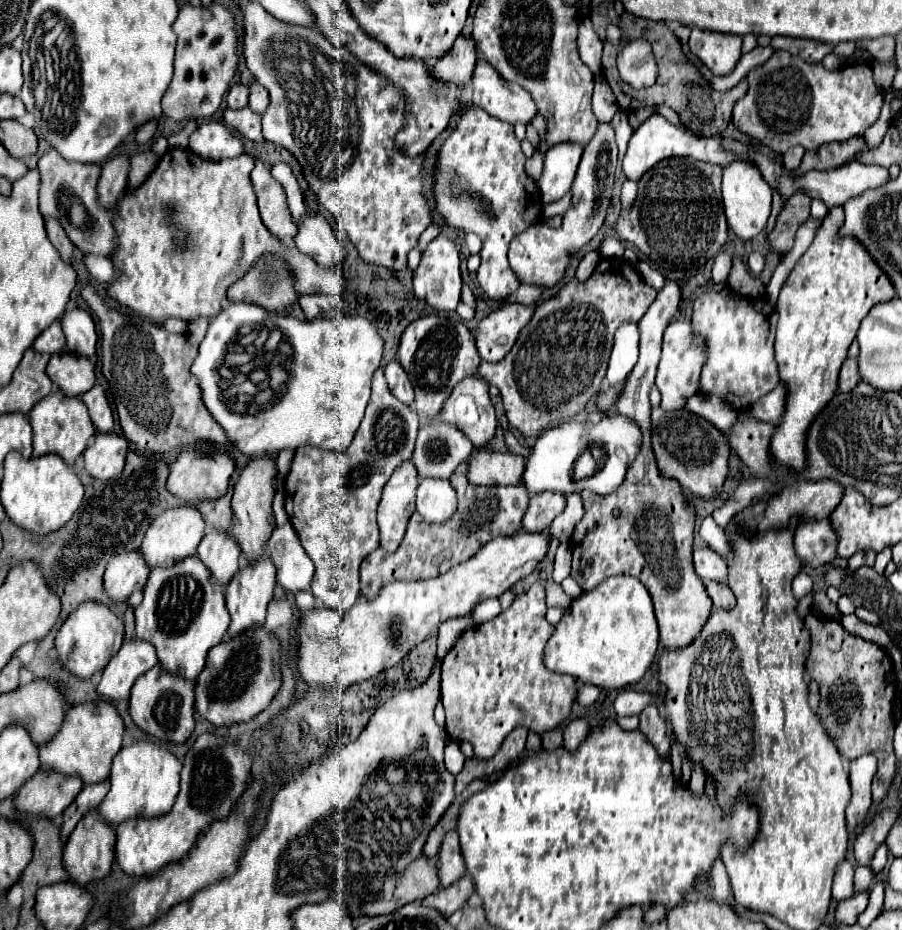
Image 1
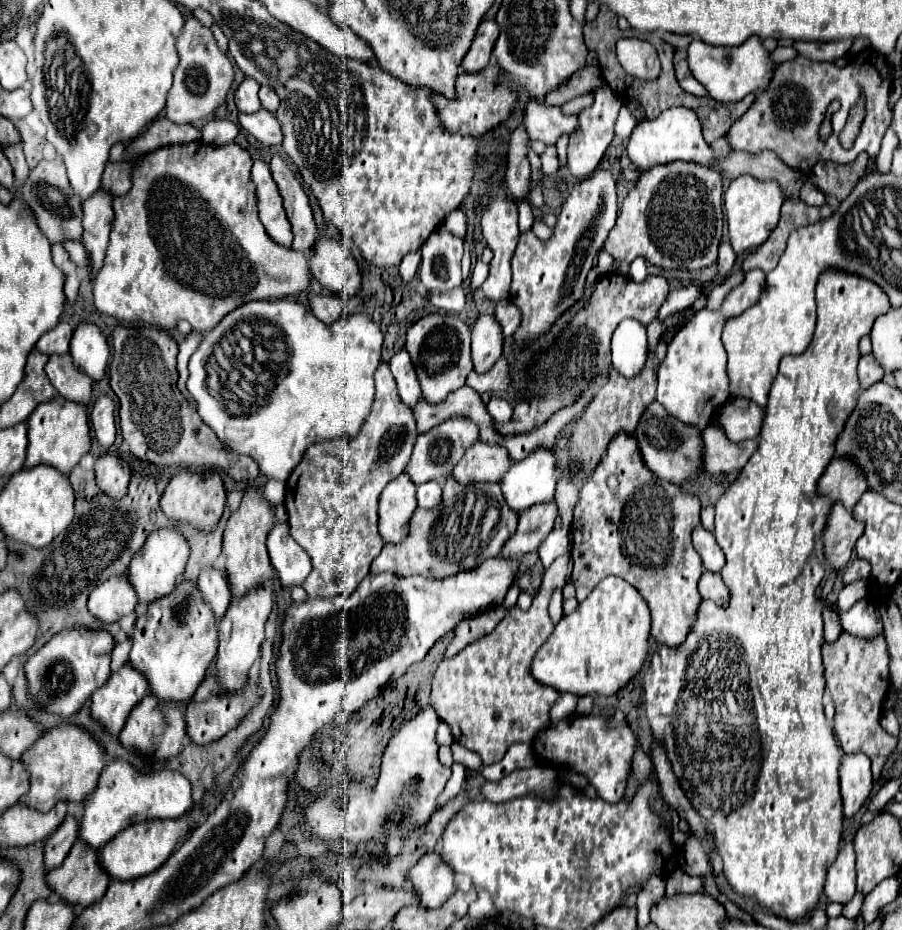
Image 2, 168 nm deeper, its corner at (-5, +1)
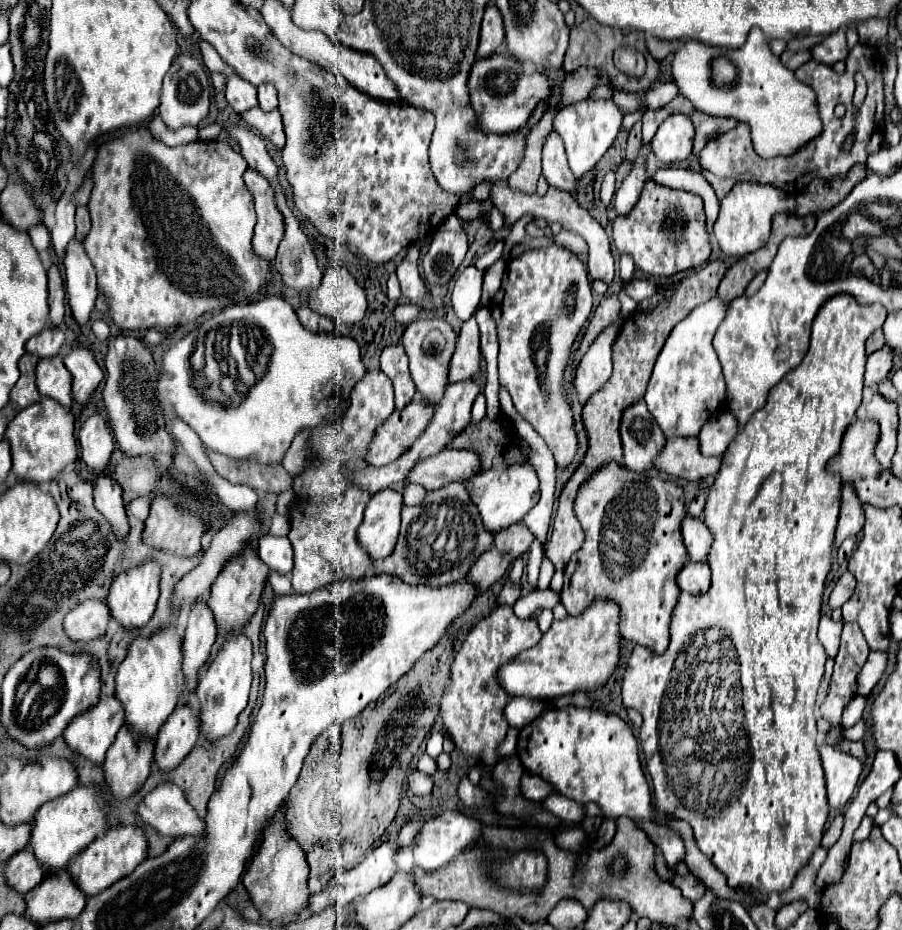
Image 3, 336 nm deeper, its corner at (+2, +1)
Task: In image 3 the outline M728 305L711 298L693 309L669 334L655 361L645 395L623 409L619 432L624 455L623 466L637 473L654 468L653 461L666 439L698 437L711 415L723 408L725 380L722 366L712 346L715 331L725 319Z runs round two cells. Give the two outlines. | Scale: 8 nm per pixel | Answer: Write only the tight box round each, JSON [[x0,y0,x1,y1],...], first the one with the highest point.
[[642,297,728,439],[619,400,666,473]]

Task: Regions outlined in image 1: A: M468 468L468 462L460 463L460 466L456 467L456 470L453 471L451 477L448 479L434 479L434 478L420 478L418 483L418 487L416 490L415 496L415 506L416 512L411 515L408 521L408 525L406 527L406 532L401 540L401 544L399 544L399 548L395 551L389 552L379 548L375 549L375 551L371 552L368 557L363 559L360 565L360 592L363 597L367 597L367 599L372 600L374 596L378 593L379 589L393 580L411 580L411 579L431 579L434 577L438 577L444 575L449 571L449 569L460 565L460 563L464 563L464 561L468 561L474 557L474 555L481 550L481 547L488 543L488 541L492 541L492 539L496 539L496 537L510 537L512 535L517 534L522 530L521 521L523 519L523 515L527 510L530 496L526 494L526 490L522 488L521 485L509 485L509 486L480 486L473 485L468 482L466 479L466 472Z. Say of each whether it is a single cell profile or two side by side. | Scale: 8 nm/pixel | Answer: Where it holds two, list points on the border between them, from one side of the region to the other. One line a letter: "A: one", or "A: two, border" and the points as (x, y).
A: two, border (449, 480), (455, 492), (456, 509), (448, 518), (442, 522), (429, 522), (415, 512)

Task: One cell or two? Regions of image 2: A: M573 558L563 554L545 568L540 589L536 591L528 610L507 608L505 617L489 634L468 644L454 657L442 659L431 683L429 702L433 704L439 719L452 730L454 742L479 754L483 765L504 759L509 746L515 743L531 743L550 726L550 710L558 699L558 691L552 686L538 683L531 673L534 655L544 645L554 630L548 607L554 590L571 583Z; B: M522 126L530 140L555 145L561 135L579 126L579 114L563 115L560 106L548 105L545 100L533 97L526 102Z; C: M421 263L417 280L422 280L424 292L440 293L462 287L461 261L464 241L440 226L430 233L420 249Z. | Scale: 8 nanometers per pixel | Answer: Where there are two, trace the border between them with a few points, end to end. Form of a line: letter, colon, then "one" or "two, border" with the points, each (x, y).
A: one
B: one
C: one

